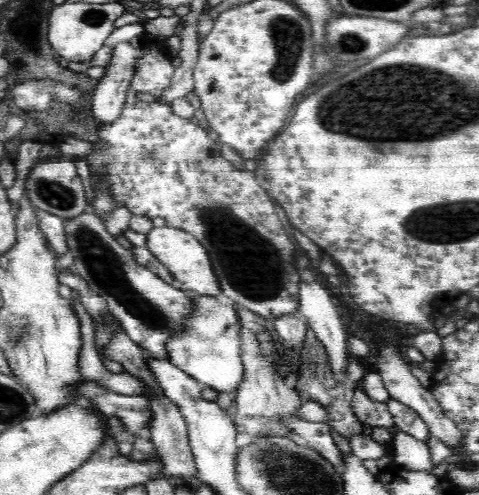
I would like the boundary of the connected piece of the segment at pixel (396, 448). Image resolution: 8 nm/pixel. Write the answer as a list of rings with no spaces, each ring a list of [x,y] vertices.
[[[393,428],[395,436],[390,447],[390,454],[395,464],[411,471],[440,472],[444,475],[447,468],[436,466],[436,463],[432,461],[432,455],[430,455],[430,449],[426,443],[402,430]]]

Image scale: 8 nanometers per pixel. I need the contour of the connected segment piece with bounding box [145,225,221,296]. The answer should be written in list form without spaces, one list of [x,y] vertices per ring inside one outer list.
[[[168,225],[153,227],[147,234],[145,247],[156,256],[158,261],[168,267],[174,279],[182,282],[183,288],[187,292],[210,296],[220,294],[220,283],[218,278],[216,278],[214,268],[212,268],[210,255],[193,234]]]

